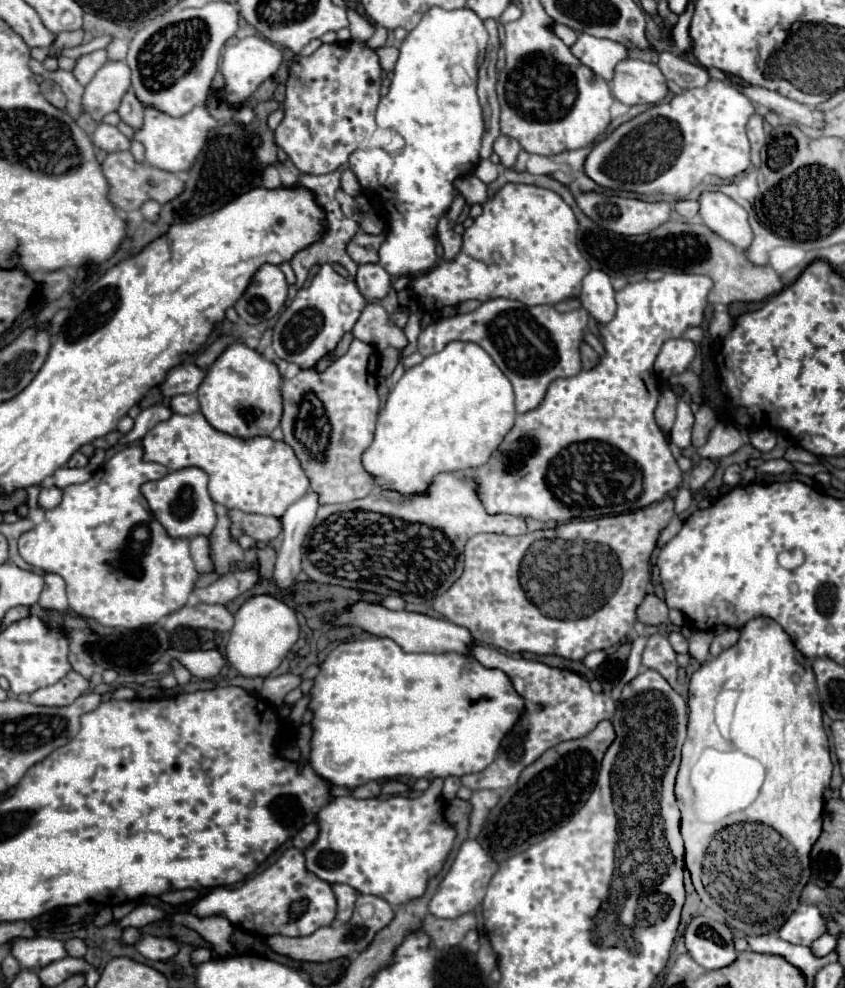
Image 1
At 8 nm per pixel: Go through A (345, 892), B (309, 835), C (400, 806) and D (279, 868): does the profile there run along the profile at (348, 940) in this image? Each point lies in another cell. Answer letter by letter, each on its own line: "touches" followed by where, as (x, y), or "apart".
A: touches (352, 912)
B: apart
C: touches (380, 897)
D: touches (300, 936)

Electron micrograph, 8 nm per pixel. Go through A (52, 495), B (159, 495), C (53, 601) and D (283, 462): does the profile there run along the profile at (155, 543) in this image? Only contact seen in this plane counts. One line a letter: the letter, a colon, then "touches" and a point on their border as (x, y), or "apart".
A: touches (58, 504)
B: touches (151, 510)
C: touches (61, 578)
D: touches (151, 461)

